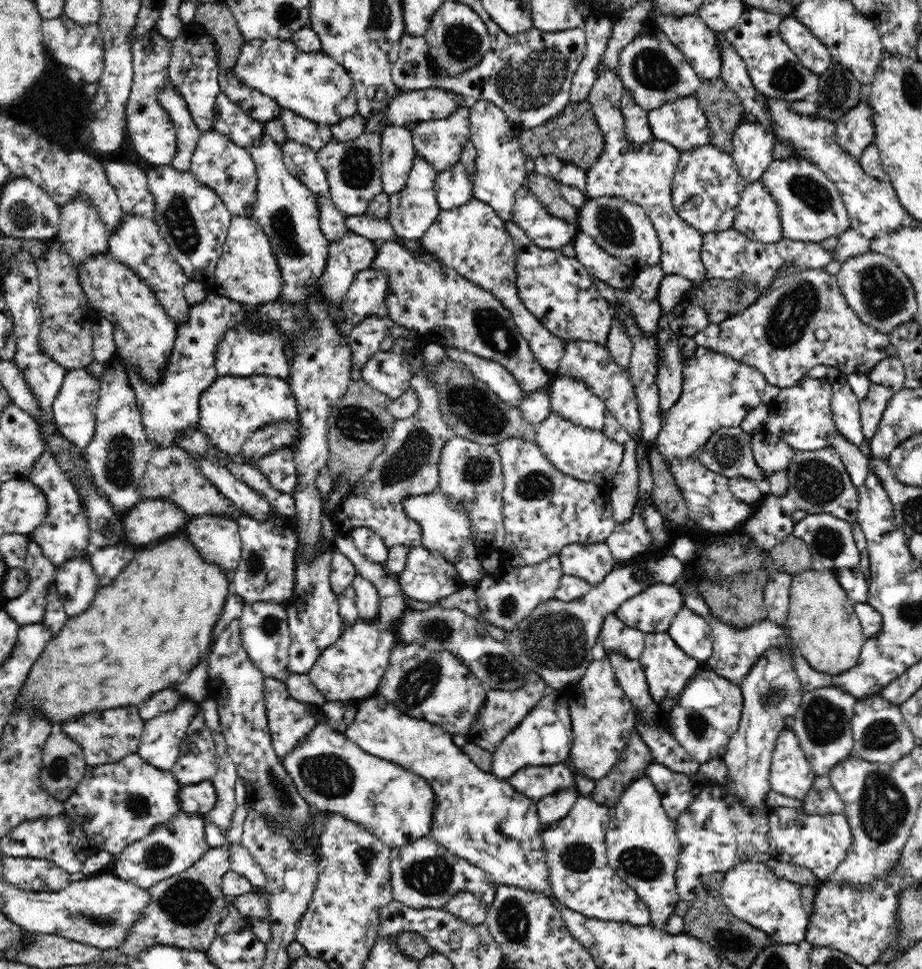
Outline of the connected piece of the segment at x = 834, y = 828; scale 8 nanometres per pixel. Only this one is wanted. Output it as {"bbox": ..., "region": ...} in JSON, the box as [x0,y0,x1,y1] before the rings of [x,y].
{"bbox":[767,806,853,881],"region":[[[780,806],[771,809],[767,817],[771,857],[810,868],[820,881],[838,868],[852,846],[853,832],[845,814],[808,815],[800,809]]]}

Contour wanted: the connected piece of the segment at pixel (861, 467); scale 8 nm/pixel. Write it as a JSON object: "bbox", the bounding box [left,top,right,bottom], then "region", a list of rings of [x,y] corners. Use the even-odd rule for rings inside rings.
{"bbox":[831,431,869,488],"region":[[[840,431],[835,432],[831,446],[840,453],[840,458],[846,465],[846,471],[850,474],[850,481],[856,488],[862,487],[869,475],[867,456],[858,448],[858,445],[850,443]]]}

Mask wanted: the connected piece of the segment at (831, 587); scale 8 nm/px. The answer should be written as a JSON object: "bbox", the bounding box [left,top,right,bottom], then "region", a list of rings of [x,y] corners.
{"bbox":[787,568,867,676],"region":[[[812,568],[794,575],[791,583],[787,627],[791,642],[810,667],[833,676],[856,666],[867,637],[854,613],[854,602],[840,586],[836,573],[832,569],[820,571]]]}

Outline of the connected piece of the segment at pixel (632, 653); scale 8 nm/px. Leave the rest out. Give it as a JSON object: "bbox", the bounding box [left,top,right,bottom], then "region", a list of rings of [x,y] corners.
{"bbox":[597,613,645,660],"region":[[[610,613],[604,619],[597,642],[609,654],[619,652],[630,660],[638,660],[644,650],[645,636],[645,632],[626,625],[618,619],[618,615]]]}

